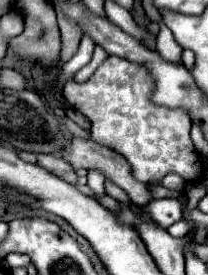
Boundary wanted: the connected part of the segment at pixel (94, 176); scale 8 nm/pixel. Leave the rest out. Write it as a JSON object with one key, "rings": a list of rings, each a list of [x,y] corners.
{"rings":[[[88,170],[87,185],[95,192],[95,194],[103,194],[103,182],[105,177],[97,170]]]}

